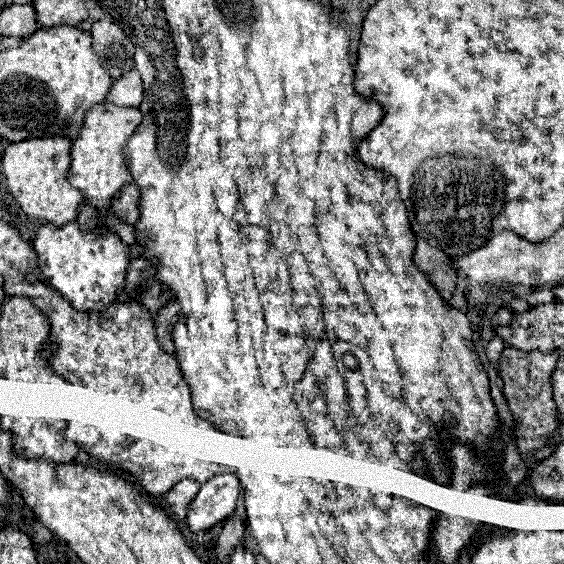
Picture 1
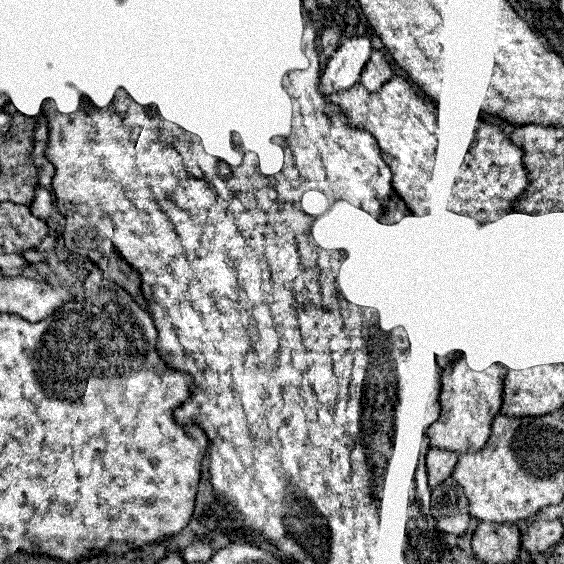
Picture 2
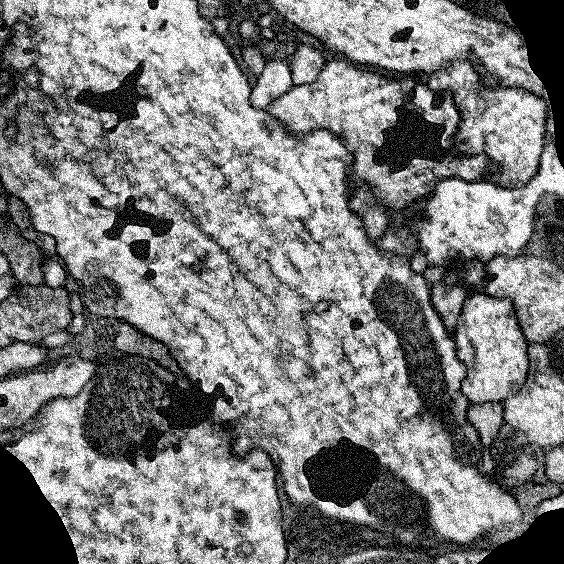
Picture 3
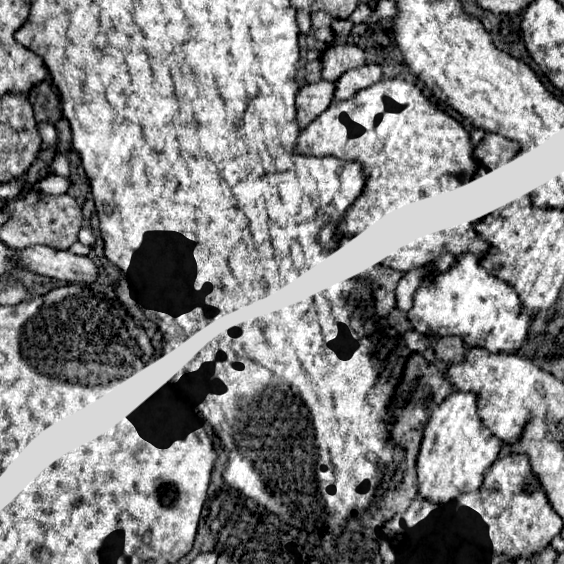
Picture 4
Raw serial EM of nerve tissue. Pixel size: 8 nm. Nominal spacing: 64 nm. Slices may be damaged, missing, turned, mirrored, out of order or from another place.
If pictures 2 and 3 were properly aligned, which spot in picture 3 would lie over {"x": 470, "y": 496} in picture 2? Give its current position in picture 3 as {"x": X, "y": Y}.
{"x": 530, "y": 428}

